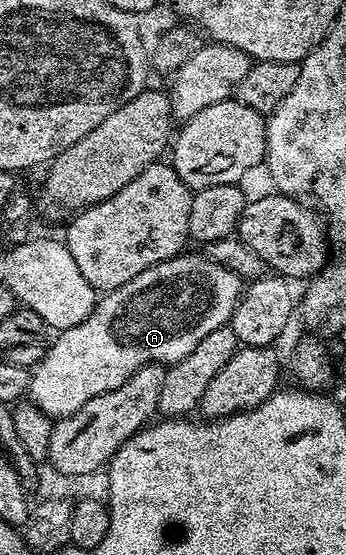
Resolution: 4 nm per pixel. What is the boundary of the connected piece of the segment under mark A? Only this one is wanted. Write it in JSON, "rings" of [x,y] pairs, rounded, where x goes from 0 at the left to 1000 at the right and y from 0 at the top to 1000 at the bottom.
{"rings":[[[523,456],[497,467],[468,470],[364,506],[341,521],[292,530],[277,541],[277,555],[225,586],[171,598],[130,631],[116,654],[90,663],[81,712],[121,744],[153,757],[185,755],[197,748],[225,744],[249,723],[272,723],[272,715],[295,715],[295,708],[318,708],[318,701],[341,701],[399,665],[428,654],[494,658],[526,650],[549,636],[561,636],[561,622],[584,614],[618,593],[650,587],[668,577],[682,548],[697,544],[694,497],[676,494],[604,467],[587,456],[543,459]]]}

